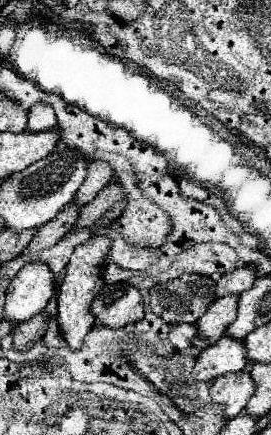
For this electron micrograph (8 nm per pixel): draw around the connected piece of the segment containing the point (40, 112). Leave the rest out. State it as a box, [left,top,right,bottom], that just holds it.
[28,102,56,132]

